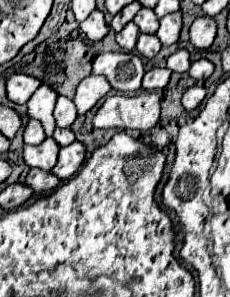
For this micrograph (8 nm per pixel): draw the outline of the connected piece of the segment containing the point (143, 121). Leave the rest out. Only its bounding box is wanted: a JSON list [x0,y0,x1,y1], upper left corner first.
[92,92,160,130]

